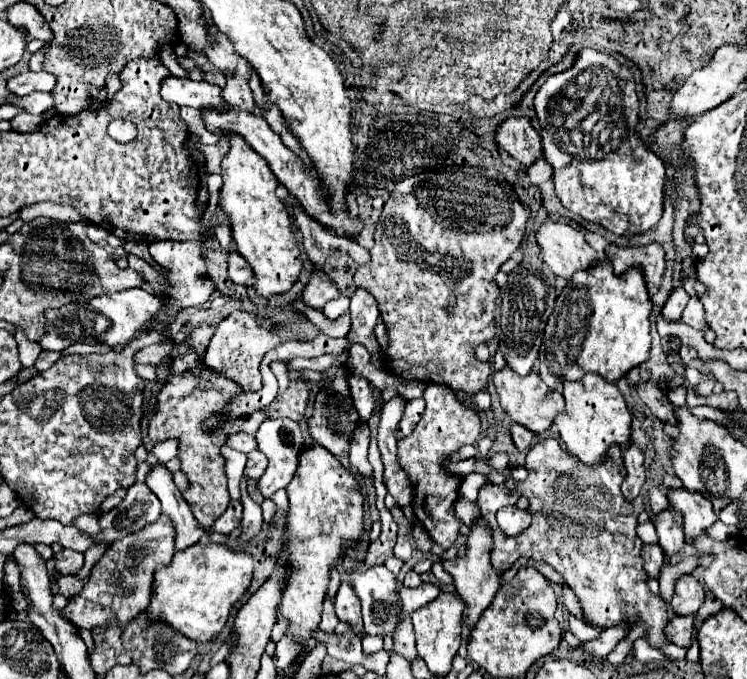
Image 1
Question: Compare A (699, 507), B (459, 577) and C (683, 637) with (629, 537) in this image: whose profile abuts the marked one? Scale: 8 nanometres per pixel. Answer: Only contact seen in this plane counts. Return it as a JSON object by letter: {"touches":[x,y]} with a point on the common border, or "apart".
{"A":"apart","B":{"touches":[492,544]},"C":{"touches":[663,631]}}

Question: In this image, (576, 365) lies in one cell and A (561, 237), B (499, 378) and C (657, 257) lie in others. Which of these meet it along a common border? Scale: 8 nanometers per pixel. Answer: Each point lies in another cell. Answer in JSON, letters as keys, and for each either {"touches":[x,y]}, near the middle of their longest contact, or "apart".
{"A":{"touches":[584,270]},"B":{"touches":[544,382]},"C":{"touches":[628,270]}}

